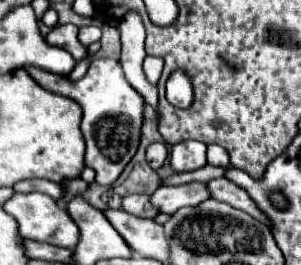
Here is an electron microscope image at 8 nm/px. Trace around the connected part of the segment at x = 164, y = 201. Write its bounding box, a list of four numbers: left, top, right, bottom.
[152,182,208,214]

